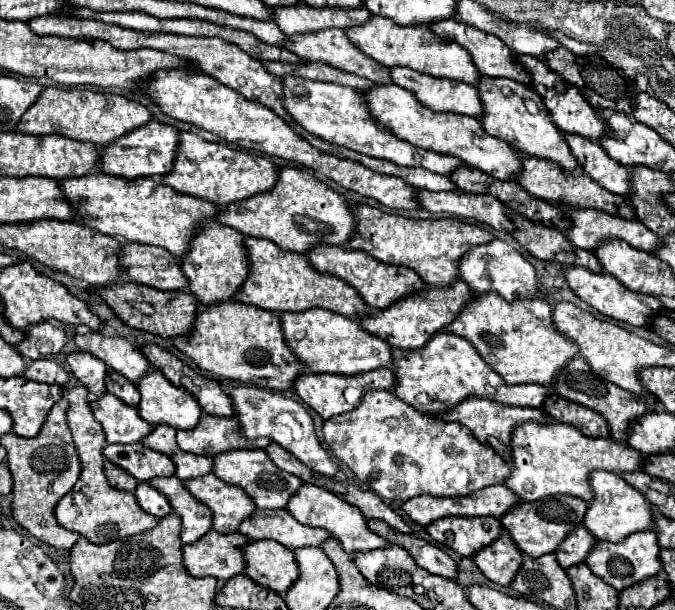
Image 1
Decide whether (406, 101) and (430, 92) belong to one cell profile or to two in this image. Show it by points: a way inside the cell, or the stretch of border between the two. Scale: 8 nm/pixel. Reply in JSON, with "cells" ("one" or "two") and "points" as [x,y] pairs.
{"cells":"two","points":[[394,84],[413,92],[416,98],[424,106],[430,108],[430,110],[473,116],[480,121]]}

